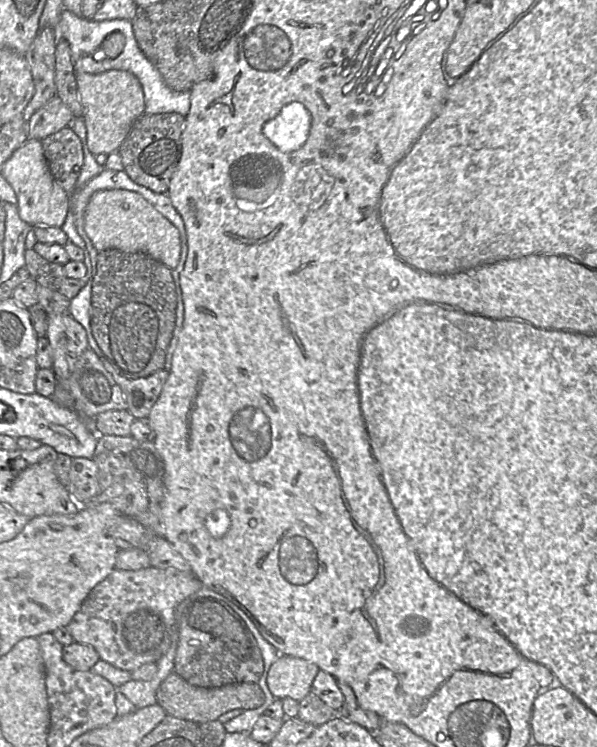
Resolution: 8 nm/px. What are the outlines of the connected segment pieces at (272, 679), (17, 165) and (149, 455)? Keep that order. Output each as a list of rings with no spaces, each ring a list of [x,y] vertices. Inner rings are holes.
[[[280,656],[268,671],[267,686],[277,699],[291,698],[299,702],[311,693],[319,671],[316,664],[307,660]]]
[[[27,139],[1,168],[4,178],[14,189],[20,218],[32,226],[61,227],[70,209],[68,194],[53,178],[43,152],[42,140]]]
[[[99,435],[92,460],[98,469],[98,492],[92,503],[109,503],[120,513],[136,517],[149,504],[163,500],[166,466],[153,441],[139,441],[131,435]]]

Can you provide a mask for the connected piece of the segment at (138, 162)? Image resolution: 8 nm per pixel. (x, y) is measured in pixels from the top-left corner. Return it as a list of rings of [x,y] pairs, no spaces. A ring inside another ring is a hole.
[[[176,113],[145,114],[133,124],[130,132],[120,145],[124,171],[130,179],[156,193],[167,194],[170,180],[181,158],[181,136],[185,116]]]

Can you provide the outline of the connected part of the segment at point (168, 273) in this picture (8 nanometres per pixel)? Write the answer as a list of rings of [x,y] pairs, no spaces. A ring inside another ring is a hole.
[[[102,250],[97,254],[91,288],[90,327],[97,344],[88,337],[88,347],[97,354],[113,378],[114,373],[130,379],[144,378],[164,369],[176,323],[177,294],[172,270],[146,253]]]

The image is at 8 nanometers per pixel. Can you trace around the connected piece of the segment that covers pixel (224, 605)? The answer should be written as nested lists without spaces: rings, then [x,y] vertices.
[[[203,586],[176,608],[178,645],[174,672],[200,688],[218,688],[233,683],[258,683],[264,672],[261,651],[243,618],[220,594]]]

